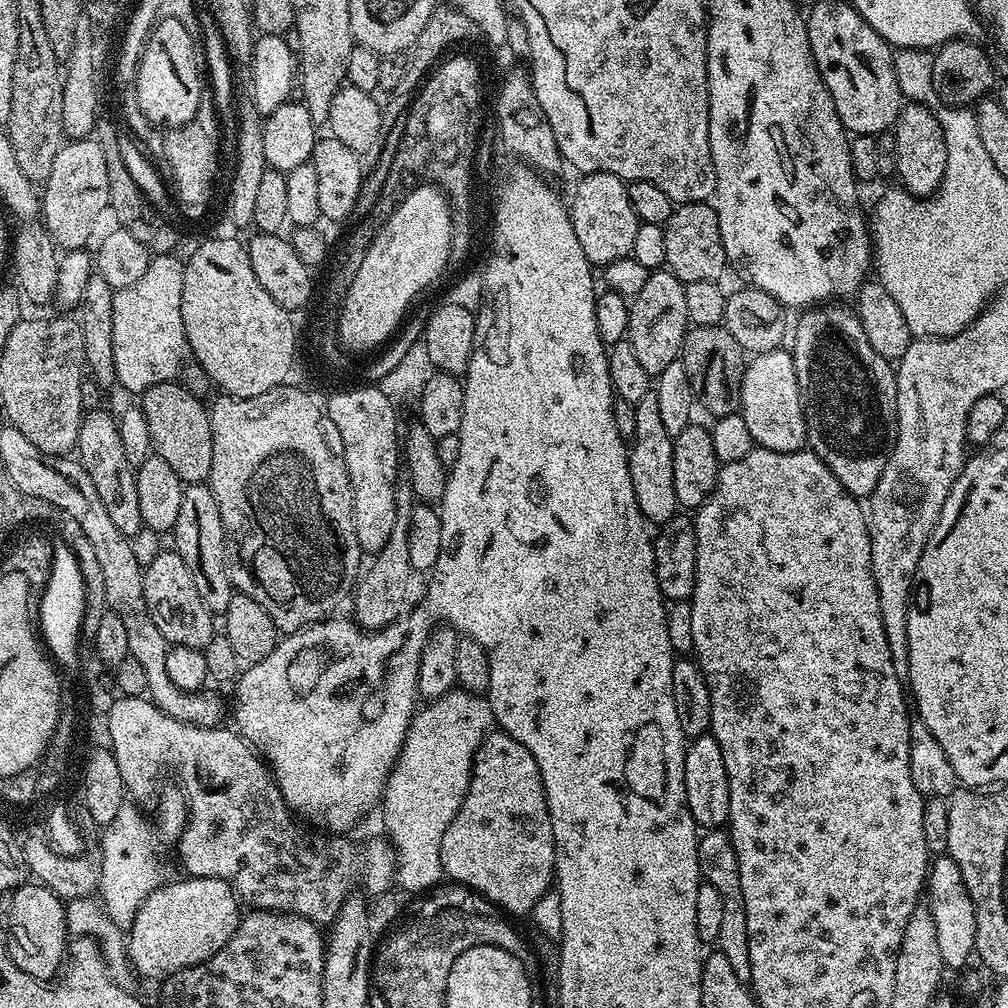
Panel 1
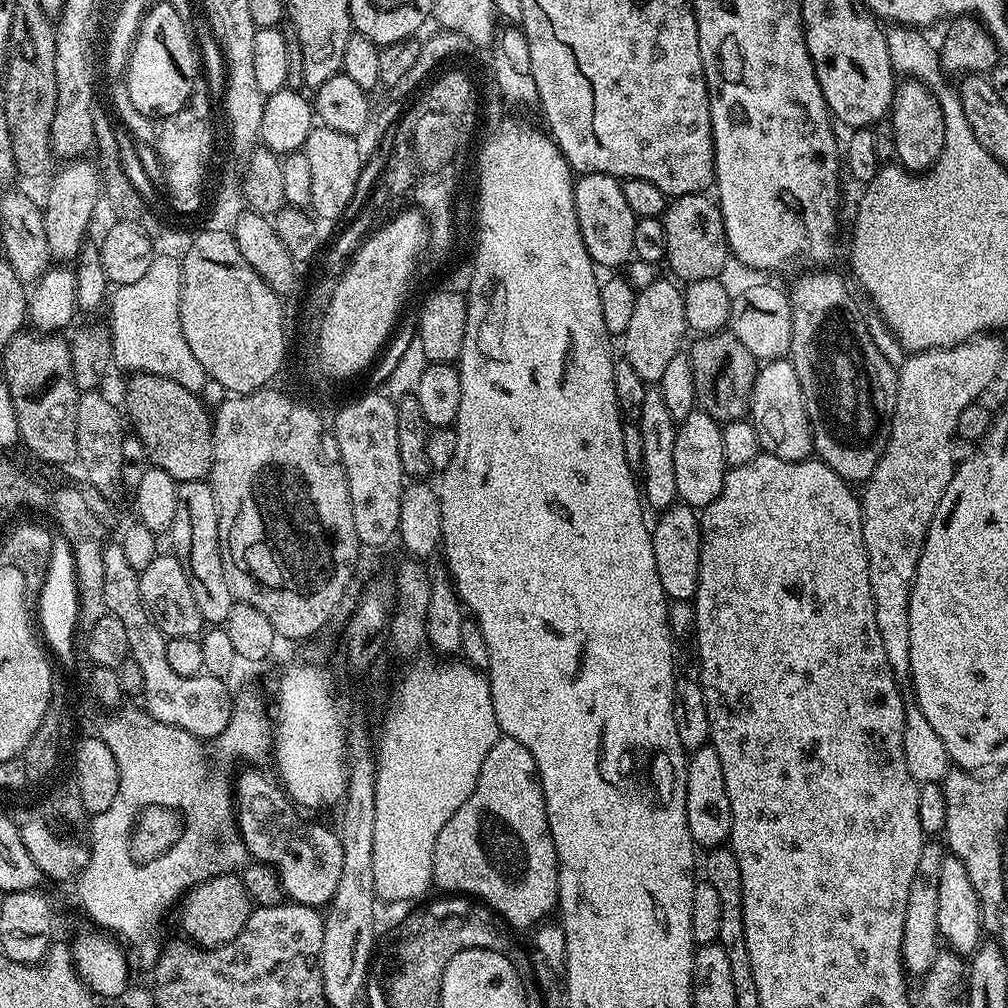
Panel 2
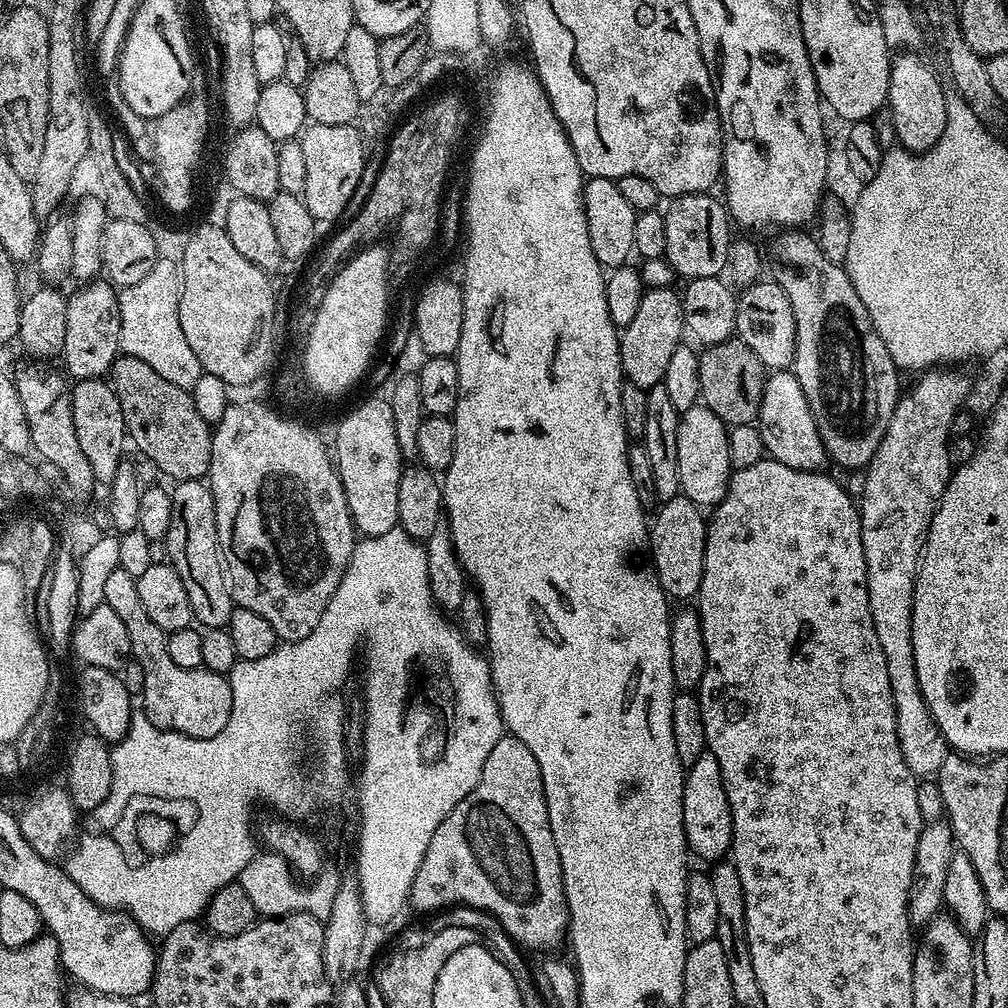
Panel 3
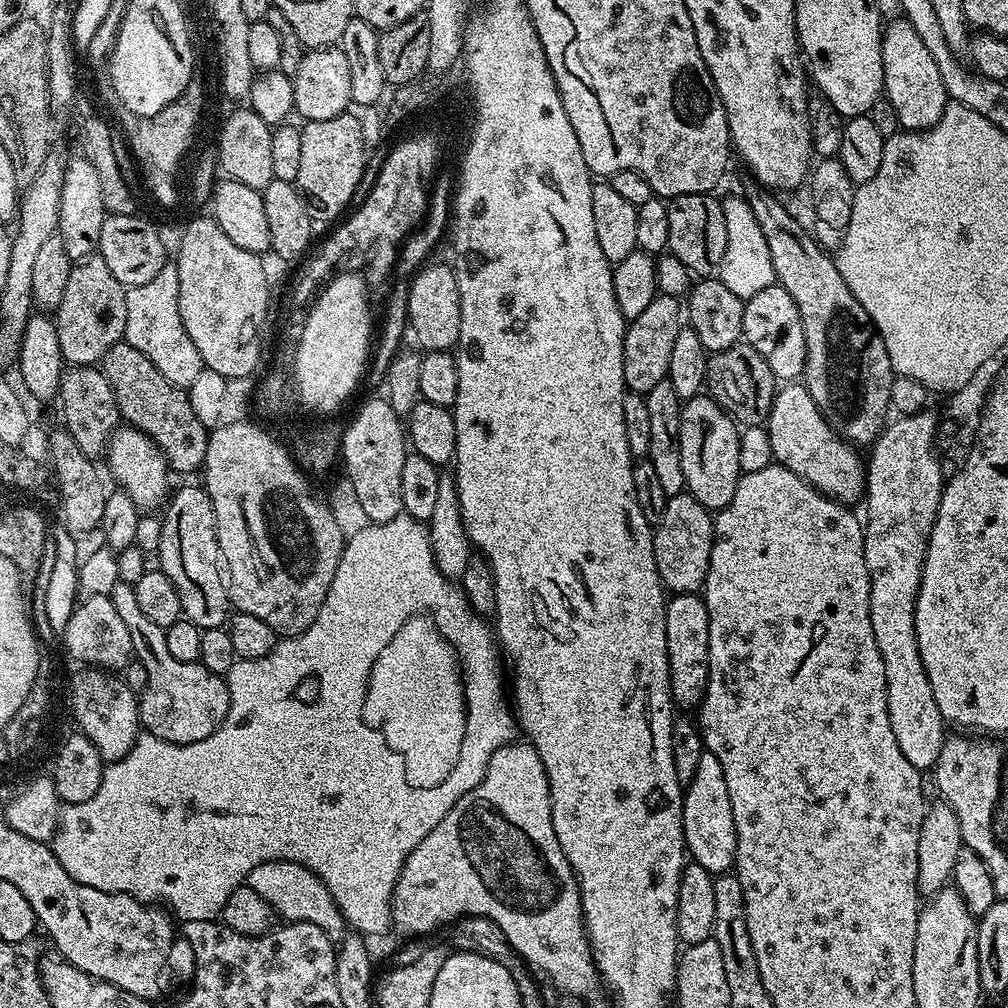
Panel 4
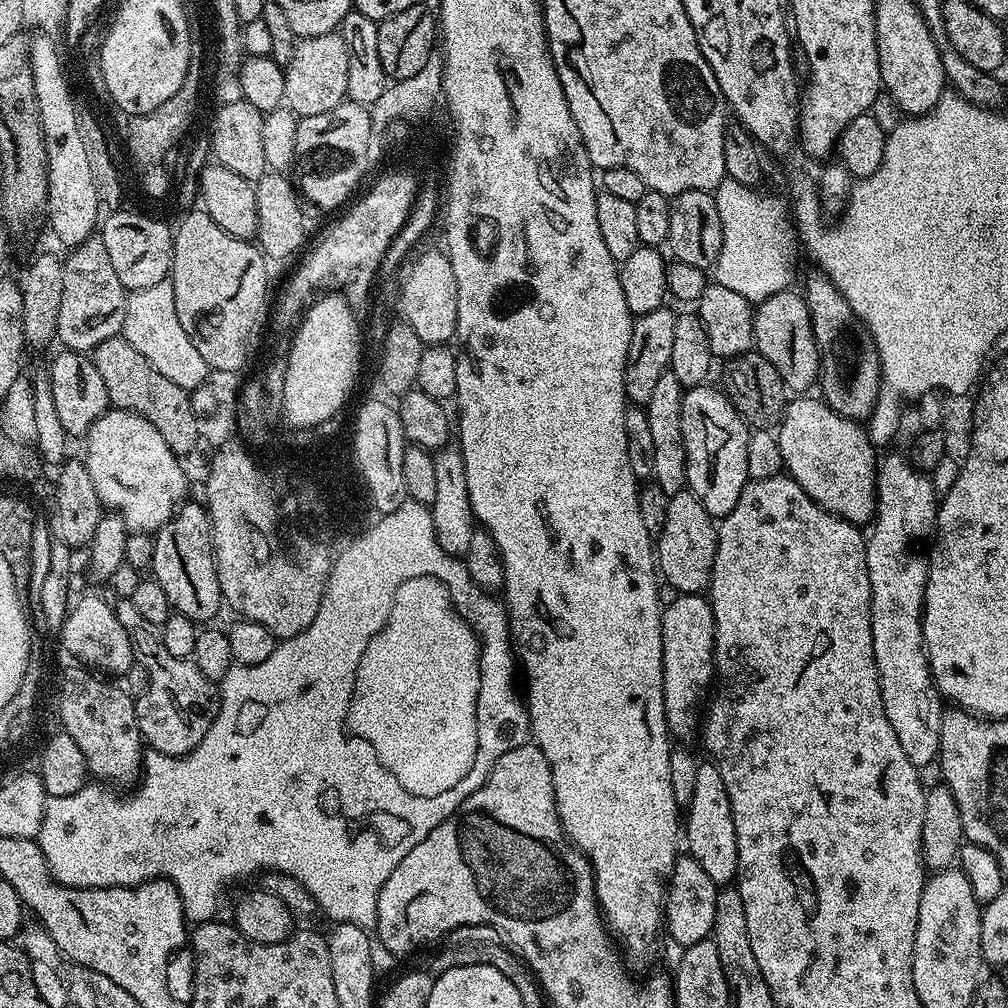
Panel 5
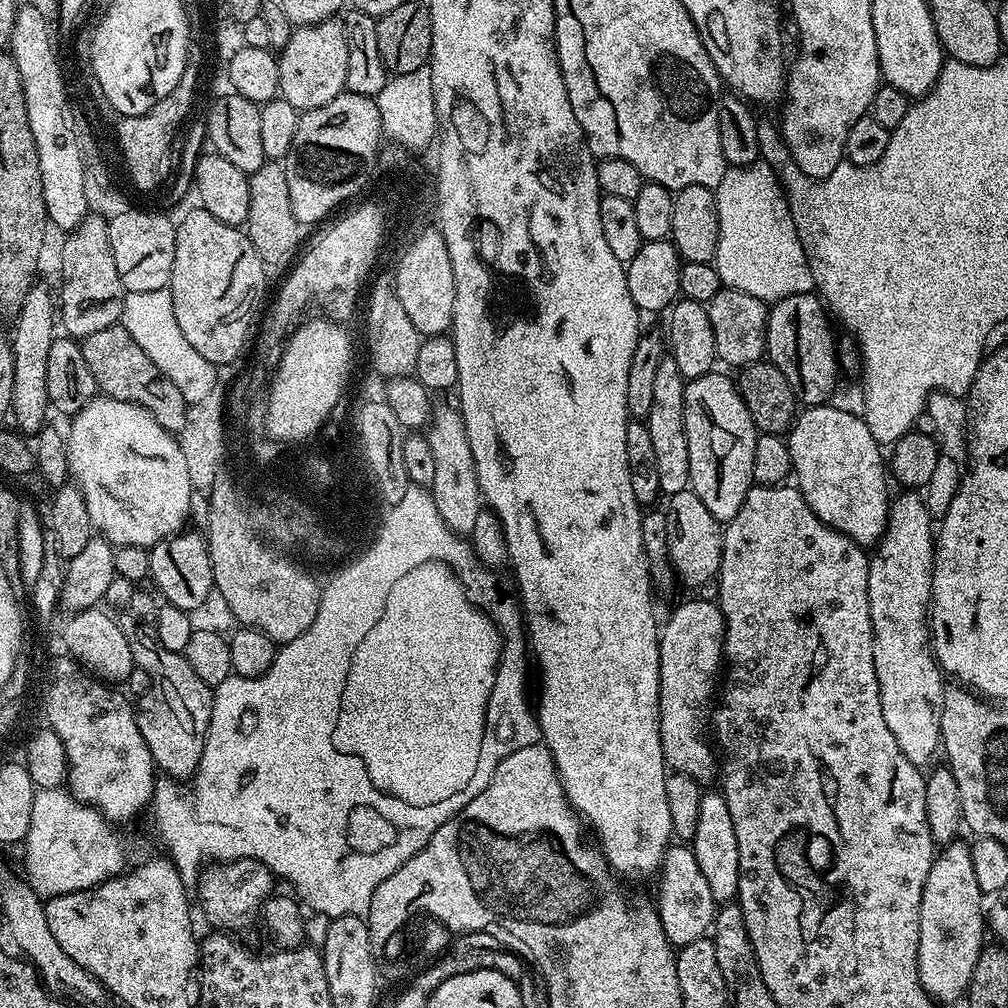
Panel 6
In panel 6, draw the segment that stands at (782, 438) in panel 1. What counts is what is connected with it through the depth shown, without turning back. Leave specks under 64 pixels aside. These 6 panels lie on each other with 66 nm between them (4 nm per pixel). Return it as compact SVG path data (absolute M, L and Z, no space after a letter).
M825 402L805 407L786 433L794 484L826 526L846 534L855 544L875 546L888 525L886 456L880 453L882 445L870 434L863 415L832 406Z

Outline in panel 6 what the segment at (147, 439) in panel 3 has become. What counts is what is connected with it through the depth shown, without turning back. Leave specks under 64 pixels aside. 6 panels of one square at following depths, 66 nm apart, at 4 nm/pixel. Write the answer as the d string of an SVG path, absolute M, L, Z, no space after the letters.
M120 322L85 337L80 349L82 358L86 358L86 366L90 366L90 374L94 374L97 389L103 395L118 402L142 406L167 432L178 434L182 431L189 404L183 400L178 387L158 370L146 351L138 346Z

